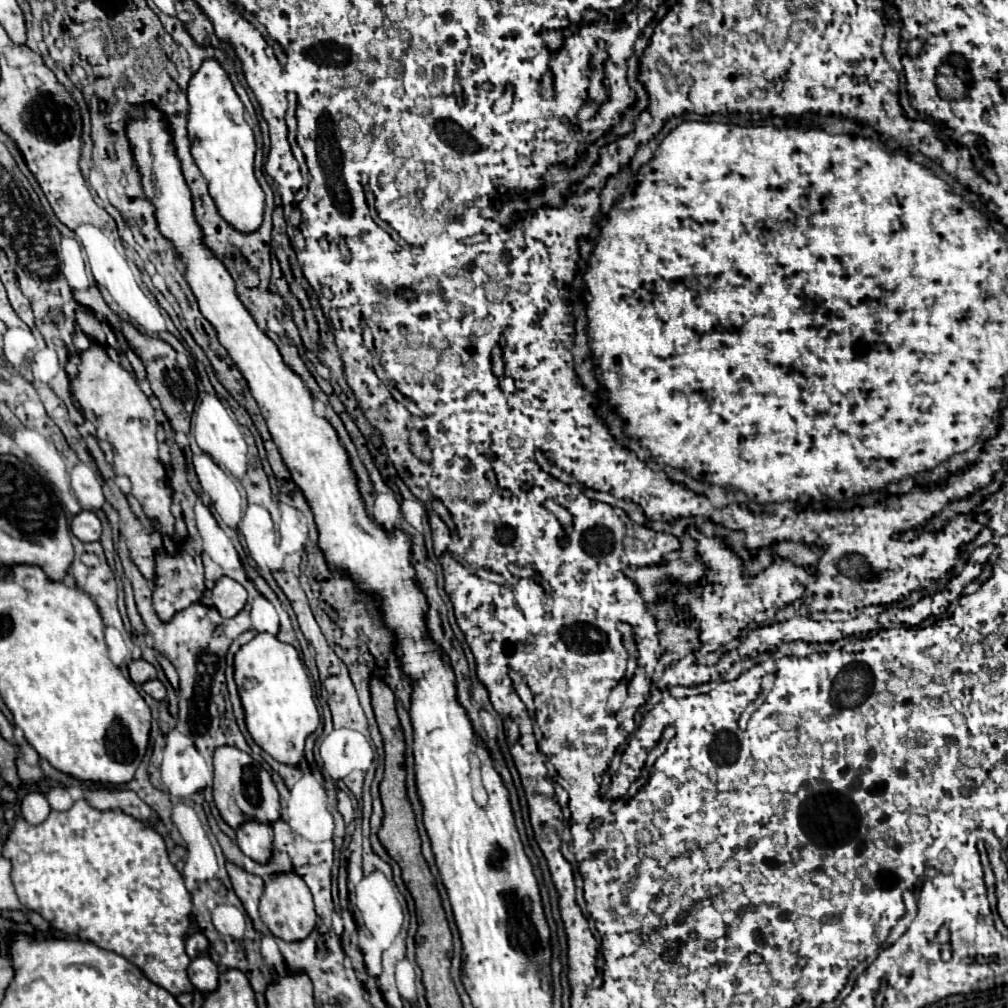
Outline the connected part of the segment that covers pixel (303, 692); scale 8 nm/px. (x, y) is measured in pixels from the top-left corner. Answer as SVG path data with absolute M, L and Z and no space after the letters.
M257 634L235 654L235 682L245 710L245 724L255 744L277 762L295 766L303 756L305 738L319 726L313 688L297 650L271 634Z

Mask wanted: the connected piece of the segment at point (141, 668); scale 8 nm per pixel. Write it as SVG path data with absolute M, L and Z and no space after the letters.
M133 660L129 664L129 674L131 674L131 680L135 684L143 684L147 680L155 680L155 676L157 676L155 668L145 660Z

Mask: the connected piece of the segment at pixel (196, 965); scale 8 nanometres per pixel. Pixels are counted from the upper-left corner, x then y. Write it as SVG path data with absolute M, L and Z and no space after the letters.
M197 956L197 960L191 960L187 968L191 984L201 992L211 992L217 988L217 964L209 956Z

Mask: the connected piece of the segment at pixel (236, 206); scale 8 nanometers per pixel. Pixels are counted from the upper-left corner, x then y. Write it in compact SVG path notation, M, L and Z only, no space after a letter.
M209 58L191 76L189 88L189 140L191 154L209 182L209 194L215 200L219 214L241 232L253 232L261 226L265 196L253 174L255 138L245 120L245 108L239 100L223 66Z

